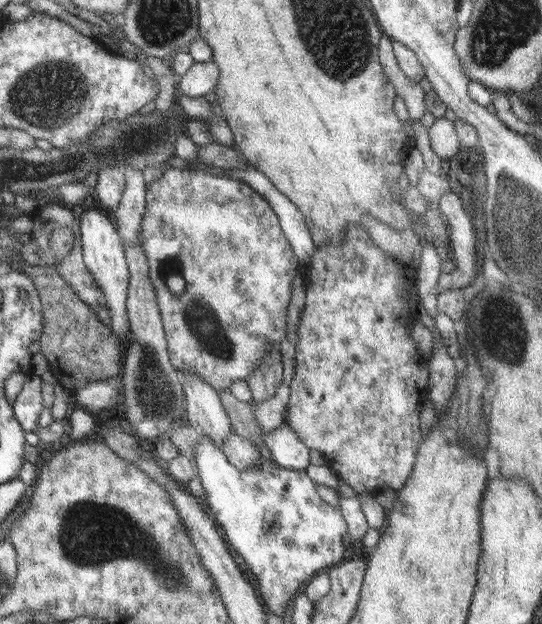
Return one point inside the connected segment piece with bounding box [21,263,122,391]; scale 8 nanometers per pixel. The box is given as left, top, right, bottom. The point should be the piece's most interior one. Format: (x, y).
(81, 348)

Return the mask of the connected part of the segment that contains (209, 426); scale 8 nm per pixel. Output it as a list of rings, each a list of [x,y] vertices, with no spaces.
[[[185,374],[185,377],[188,398],[186,421],[194,428],[199,427],[203,435],[209,436],[221,448],[232,428],[219,393],[193,374]]]

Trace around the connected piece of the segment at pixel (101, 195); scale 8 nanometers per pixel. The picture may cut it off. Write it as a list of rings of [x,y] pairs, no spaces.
[[[109,166],[98,172],[97,180],[94,194],[98,196],[100,206],[111,213],[123,200],[124,190],[127,188],[126,174],[118,167]]]

